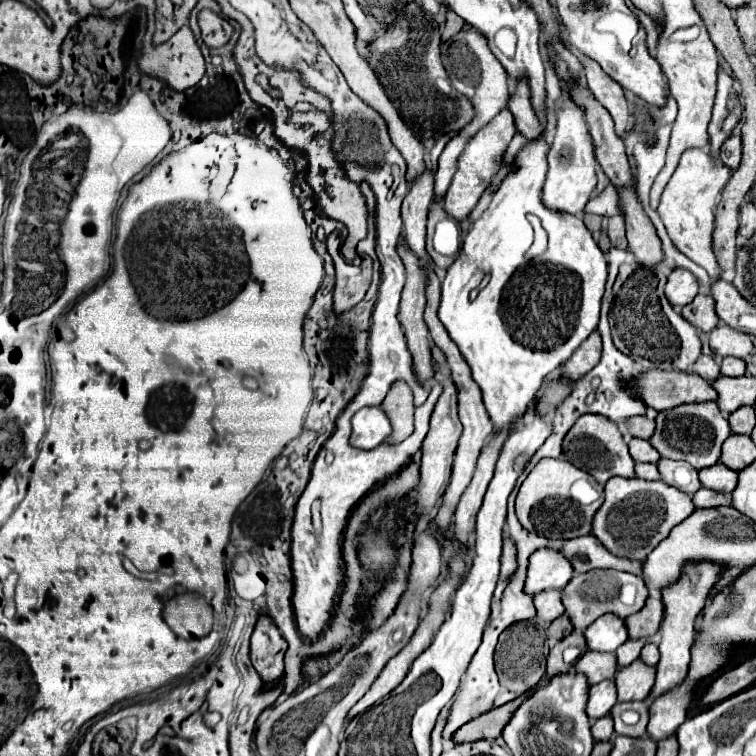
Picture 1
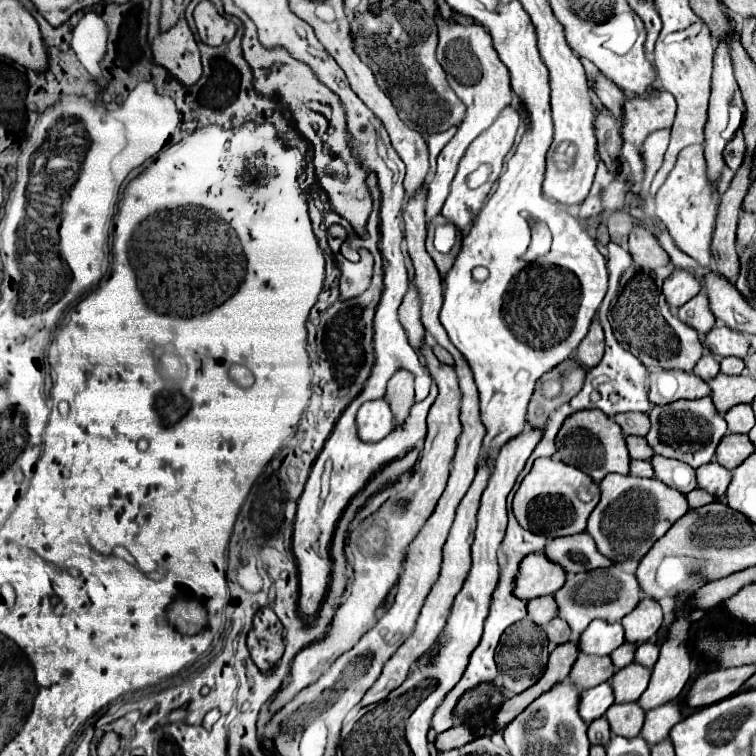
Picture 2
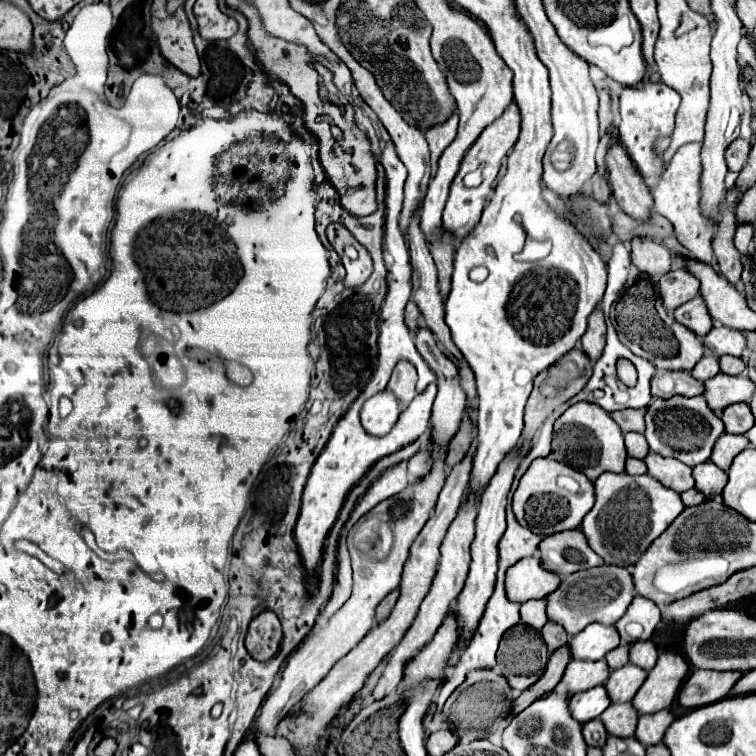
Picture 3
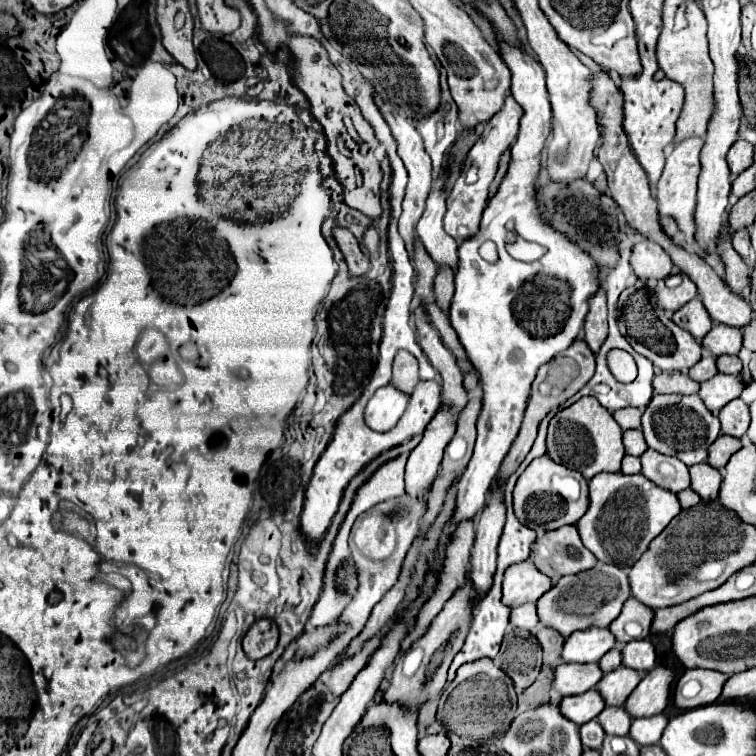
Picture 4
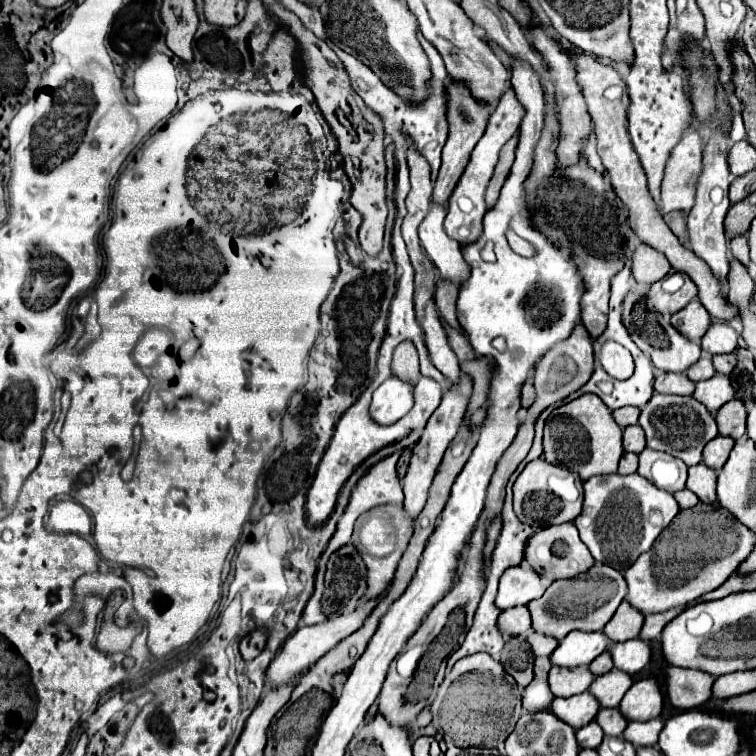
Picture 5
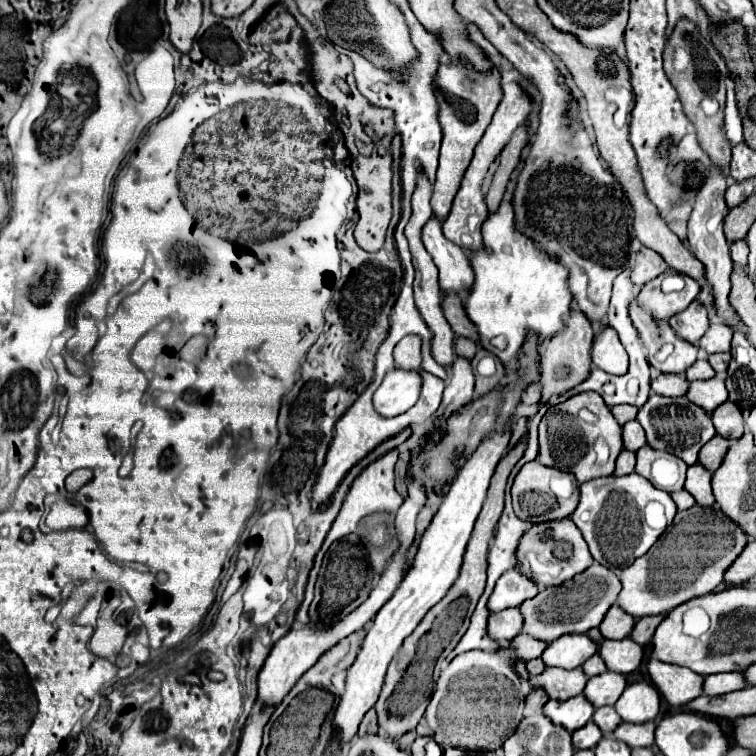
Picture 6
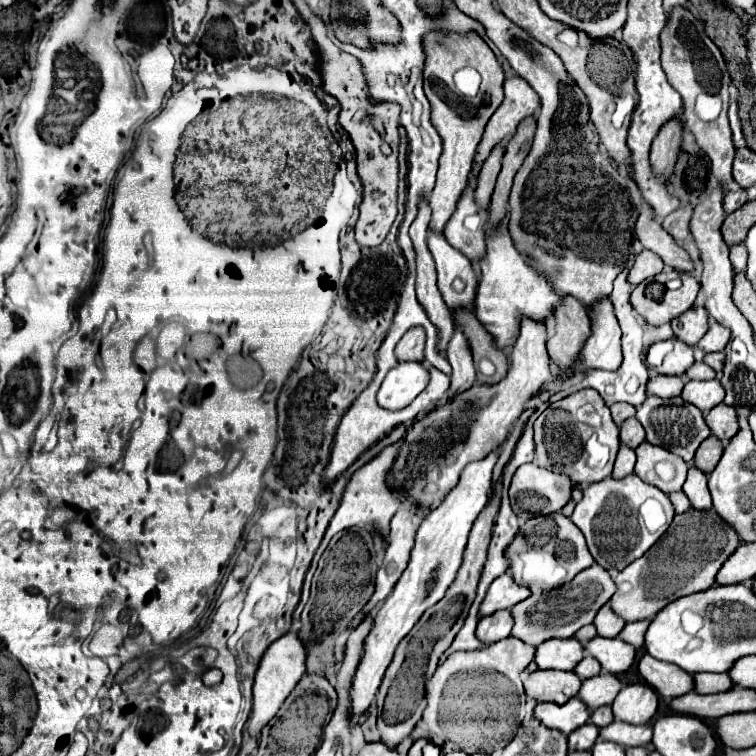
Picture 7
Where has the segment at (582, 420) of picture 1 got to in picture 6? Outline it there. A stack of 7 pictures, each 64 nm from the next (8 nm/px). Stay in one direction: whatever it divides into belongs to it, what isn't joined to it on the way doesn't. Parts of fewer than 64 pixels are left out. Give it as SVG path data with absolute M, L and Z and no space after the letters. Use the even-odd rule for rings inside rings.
M580 392L580 394L570 396L568 400L556 404L556 406L548 408L548 412L542 416L540 426L538 426L538 442L540 442L540 452L538 452L538 462L540 464L562 470L562 472L572 472L576 476L578 484L582 484L582 482L588 482L588 480L594 480L594 478L610 476L614 472L616 456L622 450L622 428L620 428L620 424L616 424L610 408L604 404L600 394ZM580 408L590 408L594 414L598 414L598 424L590 426L590 434L592 434L592 430L600 432L602 440L610 446L610 460L604 466L594 464L594 452L590 448L592 442L584 438L584 430L582 430L580 420L578 420Z

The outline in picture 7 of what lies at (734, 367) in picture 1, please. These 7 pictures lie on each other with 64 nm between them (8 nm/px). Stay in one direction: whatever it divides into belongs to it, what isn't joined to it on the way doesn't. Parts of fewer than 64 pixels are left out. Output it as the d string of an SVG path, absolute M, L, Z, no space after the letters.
M712 352L712 354L706 354L706 356L704 356L704 362L720 374L720 372L722 372L722 366L724 366L724 354L722 354L722 352Z

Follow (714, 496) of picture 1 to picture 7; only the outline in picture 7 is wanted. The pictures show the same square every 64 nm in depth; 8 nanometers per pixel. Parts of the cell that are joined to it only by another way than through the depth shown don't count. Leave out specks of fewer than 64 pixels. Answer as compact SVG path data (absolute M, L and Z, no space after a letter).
M672 492L672 494L668 494L668 498L670 498L676 514L682 514L682 512L686 512L686 510L690 508L690 502L688 502L688 498L684 496L684 492Z

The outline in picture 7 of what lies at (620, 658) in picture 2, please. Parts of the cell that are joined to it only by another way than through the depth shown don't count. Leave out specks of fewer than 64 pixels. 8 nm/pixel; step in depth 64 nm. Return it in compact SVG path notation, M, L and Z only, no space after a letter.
M586 656L584 660L578 662L578 666L574 668L574 672L576 672L578 678L586 680L586 678L592 678L592 676L600 674L600 664L598 664L598 660L592 660L592 656Z

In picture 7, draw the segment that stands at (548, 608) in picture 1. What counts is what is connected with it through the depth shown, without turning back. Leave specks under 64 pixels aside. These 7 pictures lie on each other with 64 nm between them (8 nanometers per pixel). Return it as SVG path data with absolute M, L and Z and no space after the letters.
M500 610L500 612L494 612L490 616L480 618L480 622L476 626L476 638L482 644L492 644L496 640L508 638L510 628L512 628L510 610Z

